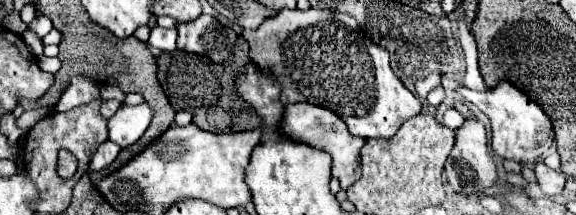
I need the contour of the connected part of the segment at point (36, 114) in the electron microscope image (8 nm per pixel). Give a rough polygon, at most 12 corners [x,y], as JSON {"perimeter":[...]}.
{"perimeter":[[54,107],[24,111],[16,119],[22,131],[30,131],[40,119],[50,115]]}

